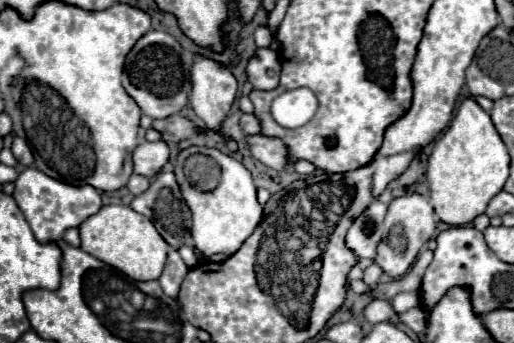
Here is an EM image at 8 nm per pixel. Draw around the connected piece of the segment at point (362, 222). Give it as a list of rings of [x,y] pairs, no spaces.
[[[371,202],[365,212],[353,220],[347,230],[345,244],[357,258],[373,258],[377,250],[377,242],[383,238],[383,218],[387,206],[383,202]]]

